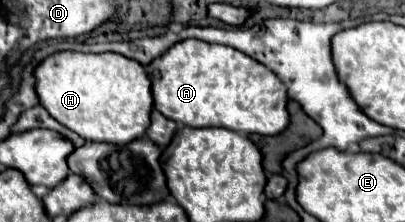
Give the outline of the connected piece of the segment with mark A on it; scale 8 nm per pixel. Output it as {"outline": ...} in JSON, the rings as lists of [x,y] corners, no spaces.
{"outline":[[[181,40],[149,64],[155,108],[181,126],[223,126],[233,132],[275,136],[289,126],[287,88],[255,58],[223,44]]]}

